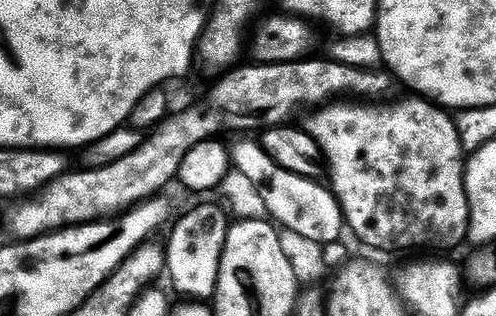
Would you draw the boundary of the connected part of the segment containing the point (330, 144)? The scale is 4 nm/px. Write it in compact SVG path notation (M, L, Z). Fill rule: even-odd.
M419 96L409 97L409 102L398 102L394 106L388 104L329 104L317 109L306 123L308 135L315 140L318 148L324 153L327 173L332 173L330 189L340 202L341 212L347 229L357 234L368 246L376 250L424 250L420 252L444 252L455 246L465 245L468 236L468 197L464 187L464 167L466 153L459 142L456 119L447 109L441 108L435 102L427 101Z

